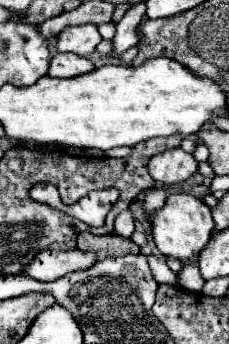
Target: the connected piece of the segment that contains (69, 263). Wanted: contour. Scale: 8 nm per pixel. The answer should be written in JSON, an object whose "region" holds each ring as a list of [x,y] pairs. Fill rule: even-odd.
{"region":[[[43,250],[37,254],[37,258],[25,268],[25,274],[41,280],[41,282],[53,282],[57,278],[63,278],[65,274],[83,272],[97,264],[97,254],[83,252],[83,250]]]}

